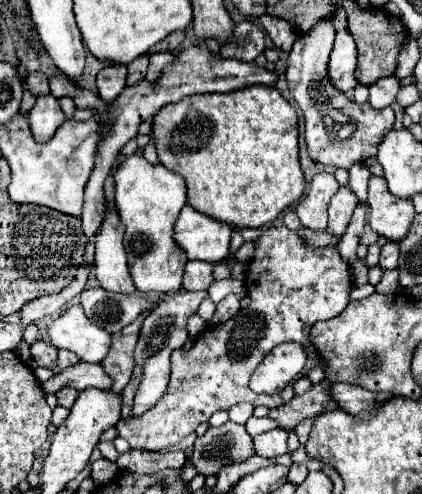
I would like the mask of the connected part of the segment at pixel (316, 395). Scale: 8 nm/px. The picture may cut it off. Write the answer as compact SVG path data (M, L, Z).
M321 381L317 385L313 385L307 393L303 395L295 395L289 403L271 409L269 417L279 421L279 425L287 431L291 431L299 421L307 419L307 417L317 417L325 411L333 411L337 409L337 403L331 399L329 395L329 381Z

